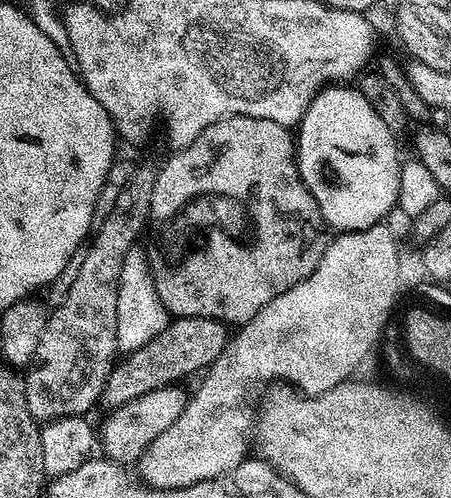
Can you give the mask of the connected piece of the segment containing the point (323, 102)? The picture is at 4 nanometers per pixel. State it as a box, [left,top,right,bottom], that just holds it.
[296,86,403,233]

